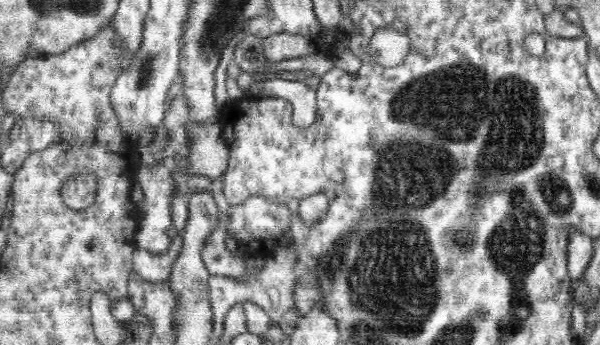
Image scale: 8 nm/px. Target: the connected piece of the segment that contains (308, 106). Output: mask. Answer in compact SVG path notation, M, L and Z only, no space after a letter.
M271 77L243 91L248 95L251 90L260 90L264 96L275 96L288 100L293 109L291 123L297 128L307 128L316 120L316 91L307 87L305 82L291 82L291 80Z

